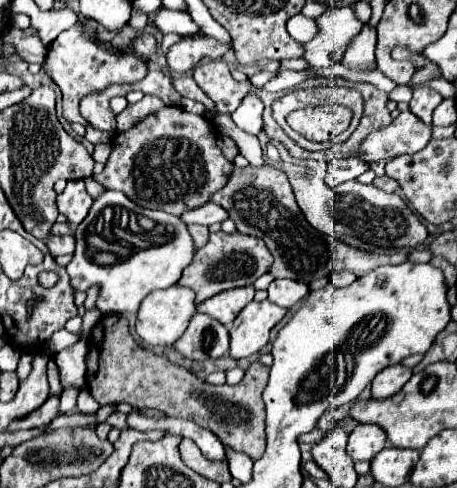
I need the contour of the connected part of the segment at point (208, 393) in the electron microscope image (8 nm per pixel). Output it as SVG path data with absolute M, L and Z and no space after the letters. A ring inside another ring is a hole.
M105 315L91 331L87 353L87 391L99 405L129 403L137 409L159 409L171 417L193 419L197 425L211 429L233 451L249 455L253 461L265 449L265 409L261 393L267 385L269 367L255 361L241 383L211 385L163 355L155 355L135 343L123 315Z

